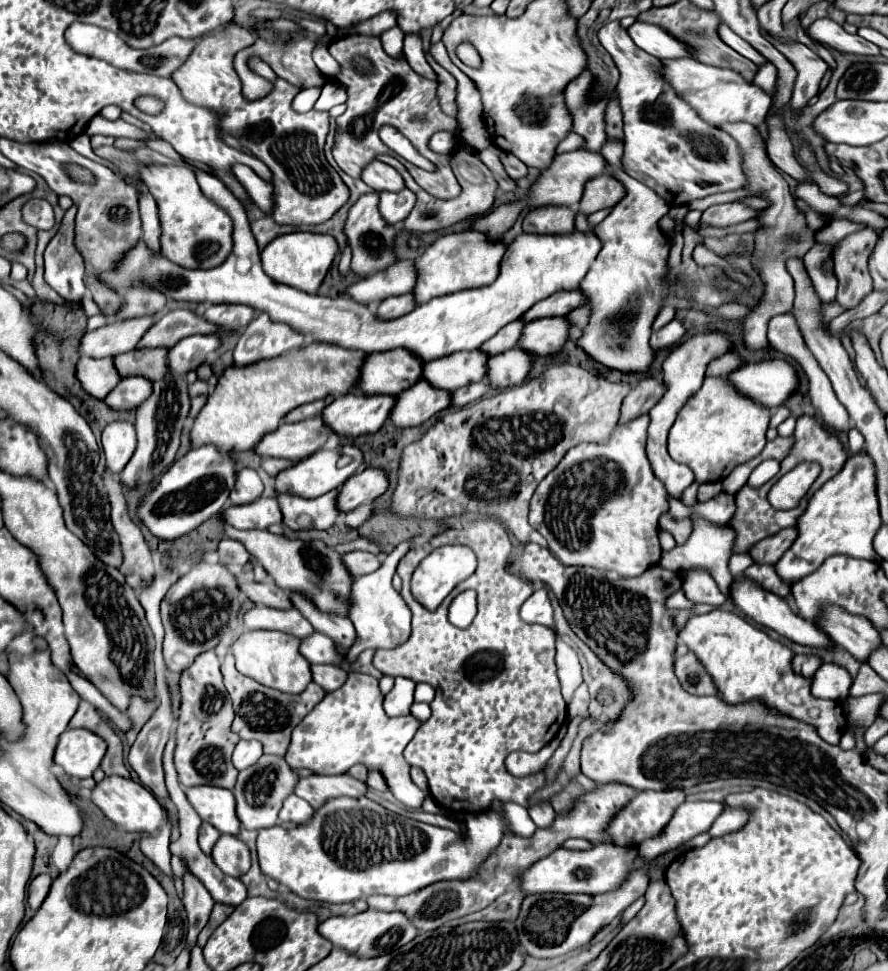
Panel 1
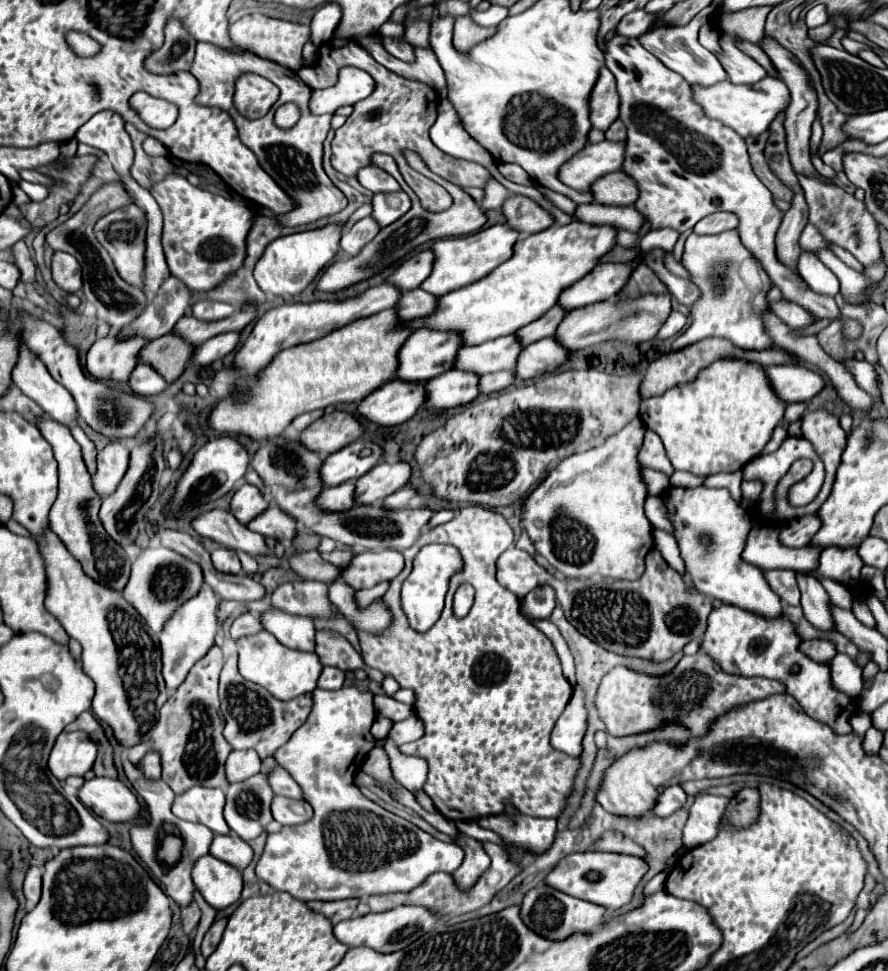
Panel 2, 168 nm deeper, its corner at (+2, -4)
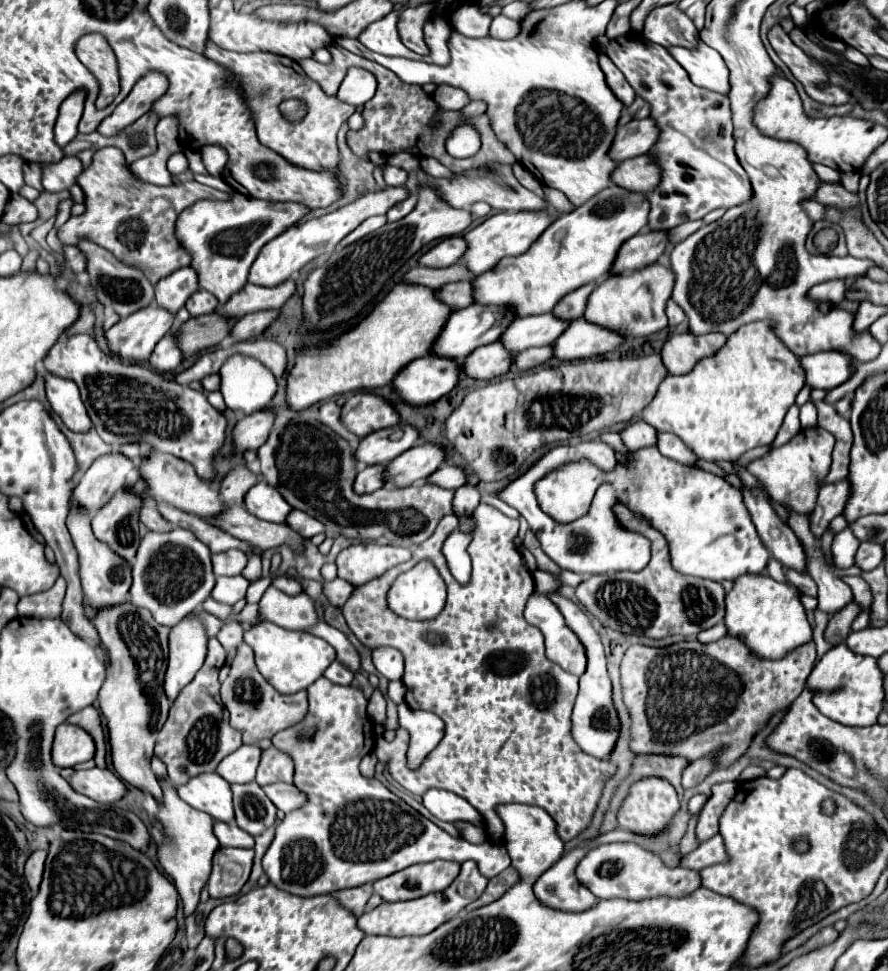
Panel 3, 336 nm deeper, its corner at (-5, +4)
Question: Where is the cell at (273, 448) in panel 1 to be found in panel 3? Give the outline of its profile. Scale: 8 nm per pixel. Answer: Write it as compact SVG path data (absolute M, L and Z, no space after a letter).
M354 393L342 407L344 425L358 437L366 437L378 429L392 427L400 421L394 405L374 393Z

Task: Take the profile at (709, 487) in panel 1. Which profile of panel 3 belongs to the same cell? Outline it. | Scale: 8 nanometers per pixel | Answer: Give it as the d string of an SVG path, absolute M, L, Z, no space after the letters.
M644 447L638 451L630 451L624 463L618 463L612 473L608 473L608 481L622 491L620 503L624 503L632 513L644 517L656 531L664 535L670 549L670 563L676 571L684 575L694 575L712 581L734 581L744 573L762 573L768 563L768 551L760 541L756 527L750 519L750 513L744 505L742 493L734 489L726 479L700 469L696 465L680 465L678 461L666 459L658 453L656 447Z

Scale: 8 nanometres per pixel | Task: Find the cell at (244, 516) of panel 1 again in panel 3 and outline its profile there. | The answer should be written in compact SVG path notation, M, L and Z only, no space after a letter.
M296 509L288 515L288 525L290 525L290 529L294 529L298 535L302 535L306 539L310 539L310 537L326 531L326 527L318 519L310 517L304 511L296 511Z

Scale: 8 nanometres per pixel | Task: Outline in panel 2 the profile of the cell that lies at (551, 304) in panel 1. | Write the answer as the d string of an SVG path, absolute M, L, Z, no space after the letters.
M635 261L633 265L625 265L625 263L597 265L589 275L585 275L581 281L565 289L559 295L557 305L565 311L573 311L599 301L609 301L613 295L617 295L625 287L631 271L637 265L639 261Z

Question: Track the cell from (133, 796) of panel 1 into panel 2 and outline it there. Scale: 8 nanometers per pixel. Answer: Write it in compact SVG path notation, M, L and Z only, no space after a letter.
M95 777L85 781L77 795L87 809L111 823L139 821L145 817L145 809L141 807L139 799L119 779Z

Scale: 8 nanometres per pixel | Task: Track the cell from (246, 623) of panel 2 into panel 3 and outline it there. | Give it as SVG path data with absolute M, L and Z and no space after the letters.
M228 623L228 625L224 625L222 631L218 633L218 641L220 641L220 645L226 651L232 649L232 647L236 647L236 645L240 645L242 643L242 627L240 627L240 623Z

